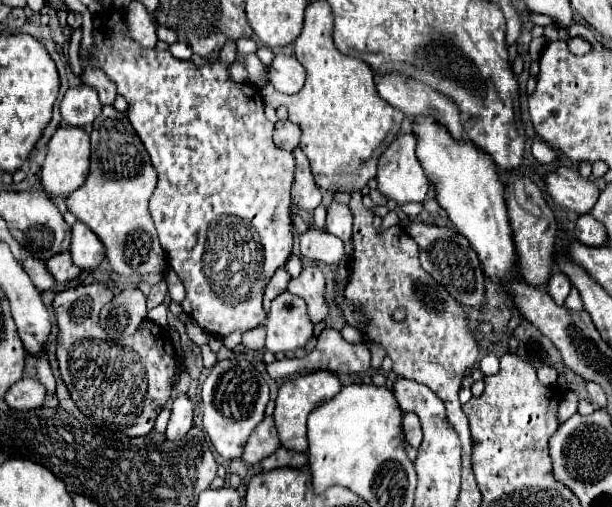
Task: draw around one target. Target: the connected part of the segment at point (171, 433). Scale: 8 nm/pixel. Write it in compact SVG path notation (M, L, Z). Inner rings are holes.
M178 396L172 404L172 416L166 430L166 440L180 440L188 434L188 430L194 426L194 408L188 400L188 396Z

